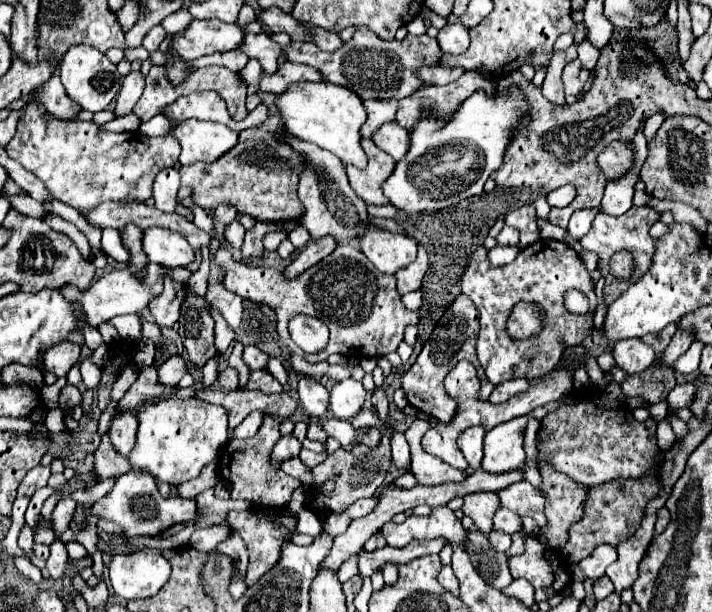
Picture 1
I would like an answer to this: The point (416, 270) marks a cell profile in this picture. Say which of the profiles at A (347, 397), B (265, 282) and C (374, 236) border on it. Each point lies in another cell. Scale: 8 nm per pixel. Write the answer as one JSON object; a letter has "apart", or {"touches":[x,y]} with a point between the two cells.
{"A":"apart","B":{"touches":[396,287]},"C":{"touches":[410,263]}}

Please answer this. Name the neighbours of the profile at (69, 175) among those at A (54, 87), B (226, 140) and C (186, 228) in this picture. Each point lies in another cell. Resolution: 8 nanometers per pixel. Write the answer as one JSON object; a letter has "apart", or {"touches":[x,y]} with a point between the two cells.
{"A":{"touches":[37,104]},"B":{"touches":[177,145]},"C":{"touches":[113,201]}}

